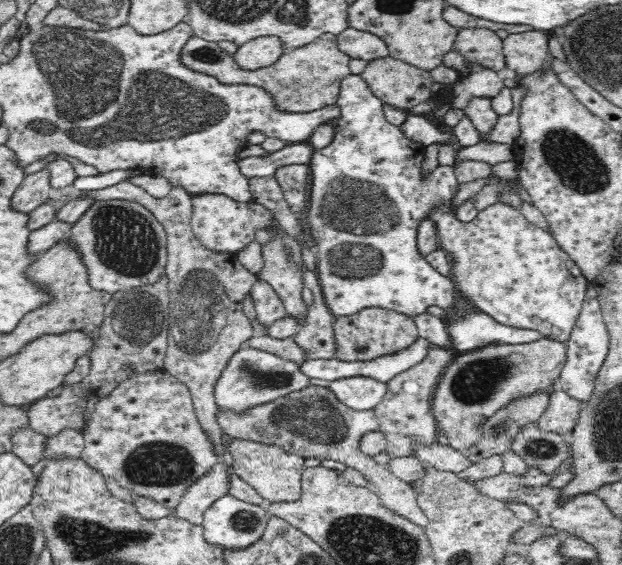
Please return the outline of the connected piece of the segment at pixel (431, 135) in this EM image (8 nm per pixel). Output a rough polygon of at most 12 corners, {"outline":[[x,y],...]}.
{"outline":[[408,113],[399,130],[425,146],[454,136],[440,132],[426,116]]}

